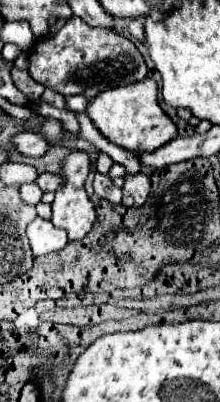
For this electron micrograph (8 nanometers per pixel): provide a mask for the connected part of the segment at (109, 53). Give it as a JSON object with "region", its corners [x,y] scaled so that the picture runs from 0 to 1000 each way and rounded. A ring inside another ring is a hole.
{"region":[[[355,42],[309,47],[309,57],[318,62],[291,62],[273,77],[255,77],[227,102],[164,102],[164,112],[145,117],[127,182],[155,201],[273,226],[300,241],[382,236],[400,246],[427,246],[482,221],[618,206],[664,192],[664,157],[582,92],[527,82],[518,72],[409,67]],[[327,57],[345,57],[345,77]]]}

